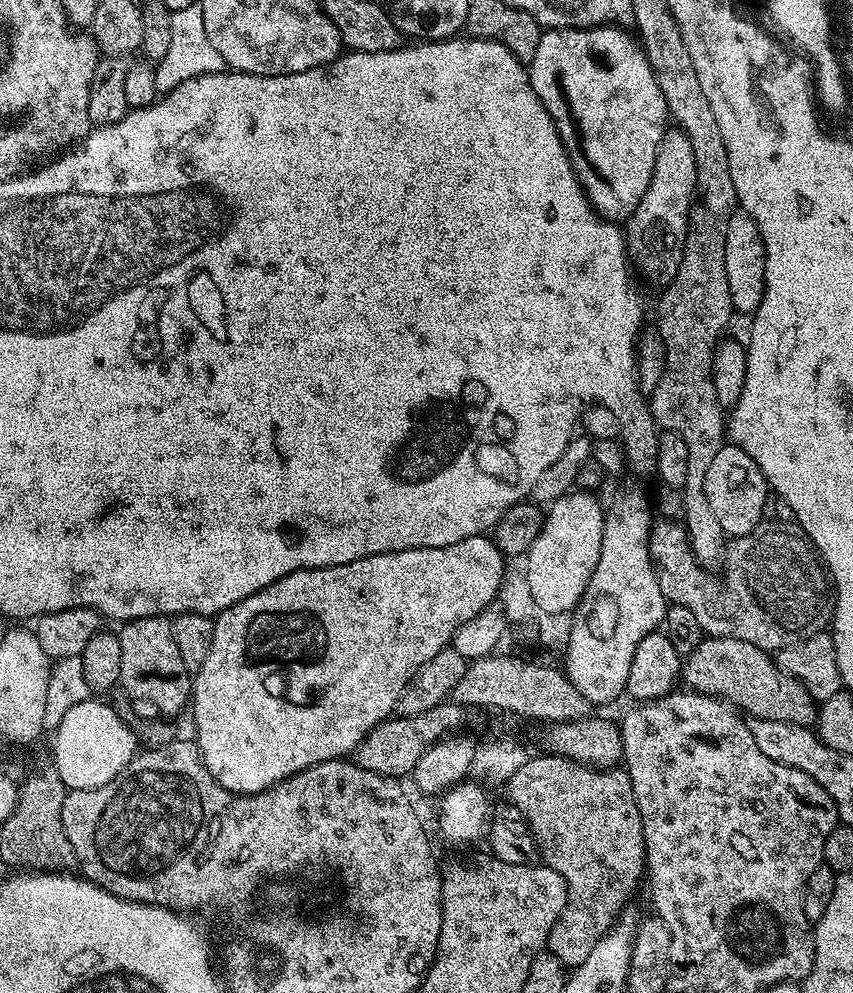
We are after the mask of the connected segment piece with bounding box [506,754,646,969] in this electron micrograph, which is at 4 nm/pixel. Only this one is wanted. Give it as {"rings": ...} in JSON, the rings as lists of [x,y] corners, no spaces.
{"rings":[[[543,754],[544,756],[533,755],[524,765],[515,771],[514,776],[510,777],[506,783],[508,790],[507,799],[522,814],[522,818],[530,826],[532,836],[538,845],[539,855],[542,857],[543,863],[549,868],[558,870],[558,874],[562,874],[562,878],[566,882],[566,890],[568,891],[568,901],[562,910],[562,914],[558,918],[558,922],[554,922],[554,926],[548,935],[547,951],[552,952],[556,957],[564,963],[569,969],[577,968],[582,962],[586,962],[586,958],[590,955],[590,950],[594,950],[594,946],[598,946],[598,942],[607,933],[611,932],[618,917],[625,911],[628,899],[632,896],[632,891],[636,888],[636,883],[641,883],[642,877],[646,872],[646,861],[644,859],[644,831],[642,830],[642,814],[638,814],[638,802],[634,798],[634,790],[632,783],[628,777],[628,773],[623,770],[601,770],[599,768],[589,768],[587,764],[579,764],[573,760],[567,760],[561,756],[553,756],[551,754]]]}

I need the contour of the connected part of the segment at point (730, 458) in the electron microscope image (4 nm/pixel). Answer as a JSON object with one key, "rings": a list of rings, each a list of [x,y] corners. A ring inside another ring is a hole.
{"rings":[[[725,443],[713,459],[710,470],[706,470],[706,499],[710,502],[710,510],[714,510],[714,518],[718,518],[718,526],[722,526],[725,537],[735,538],[748,534],[750,530],[761,527],[764,507],[768,504],[770,489],[762,470],[746,454],[746,450],[737,448],[735,444]]]}

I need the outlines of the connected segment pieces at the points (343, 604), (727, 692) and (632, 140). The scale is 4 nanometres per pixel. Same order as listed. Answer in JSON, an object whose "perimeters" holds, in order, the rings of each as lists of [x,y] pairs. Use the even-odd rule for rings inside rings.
{"perimeters":[[[[487,535],[471,536],[450,546],[398,550],[329,568],[303,568],[278,578],[278,582],[250,594],[250,598],[242,598],[242,602],[234,602],[234,606],[217,612],[212,621],[214,642],[210,642],[210,654],[206,657],[206,662],[202,662],[202,666],[194,674],[190,697],[190,713],[192,712],[192,720],[196,723],[194,743],[200,749],[206,770],[210,770],[210,774],[226,790],[248,796],[252,792],[271,788],[272,785],[318,762],[344,758],[355,753],[362,738],[366,738],[366,734],[374,730],[374,726],[395,713],[398,698],[402,698],[402,690],[406,690],[416,672],[426,666],[426,662],[430,662],[434,654],[449,647],[452,635],[463,624],[470,622],[474,614],[481,612],[486,605],[499,597],[496,595],[499,594],[500,583],[504,580],[504,563],[506,557],[500,552],[495,539]]],[[[732,637],[704,638],[682,664],[682,680],[691,691],[717,697],[757,720],[815,725],[817,701],[801,680],[776,667],[775,659],[750,642]]],[[[601,26],[598,28],[549,28],[543,33],[538,42],[538,50],[534,58],[527,61],[530,86],[538,94],[542,106],[552,115],[552,121],[564,143],[566,154],[570,158],[576,177],[580,179],[584,192],[588,195],[588,203],[604,217],[613,222],[626,222],[632,217],[632,212],[638,210],[640,196],[646,194],[646,186],[649,178],[654,174],[654,158],[658,142],[662,142],[662,134],[666,127],[666,109],[662,94],[656,87],[656,77],[650,74],[648,59],[639,43],[634,42],[628,36],[624,36],[625,29],[620,26]]]]}

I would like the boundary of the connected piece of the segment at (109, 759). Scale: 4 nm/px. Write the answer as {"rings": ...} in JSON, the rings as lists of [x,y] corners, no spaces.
{"rings":[[[89,698],[71,706],[62,718],[61,725],[54,731],[54,737],[54,765],[68,790],[90,790],[106,786],[106,782],[114,779],[138,754],[135,731],[115,713],[108,702],[100,698]]]}

